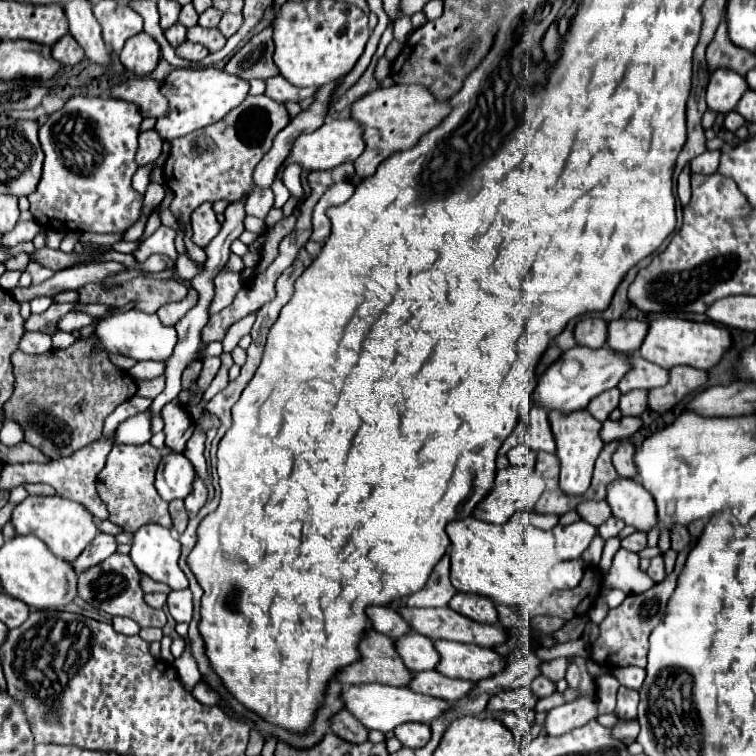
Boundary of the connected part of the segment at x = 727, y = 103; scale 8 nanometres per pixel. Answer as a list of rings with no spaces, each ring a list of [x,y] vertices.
[[[715,69],[707,85],[707,105],[717,113],[729,113],[747,89],[749,85],[739,73],[731,73],[731,69]]]

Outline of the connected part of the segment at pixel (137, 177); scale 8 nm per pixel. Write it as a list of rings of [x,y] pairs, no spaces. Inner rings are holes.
[[[147,165],[147,167],[139,167],[137,169],[137,173],[133,175],[133,189],[137,191],[137,193],[145,193],[145,189],[147,189],[147,185],[149,185],[149,173],[151,173],[151,165]]]

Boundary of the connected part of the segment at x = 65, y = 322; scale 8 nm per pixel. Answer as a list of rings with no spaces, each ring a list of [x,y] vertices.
[[[71,311],[71,313],[67,313],[65,317],[61,317],[59,329],[63,329],[63,331],[79,331],[79,329],[91,325],[91,321],[93,321],[93,317],[91,317],[89,313]]]

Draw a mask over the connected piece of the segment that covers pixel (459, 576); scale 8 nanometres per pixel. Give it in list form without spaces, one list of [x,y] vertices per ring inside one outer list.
[[[530,511],[515,513],[515,515],[513,515],[507,523],[503,523],[503,525],[491,525],[491,523],[479,521],[479,519],[475,519],[475,517],[467,517],[467,519],[449,523],[449,525],[447,525],[447,535],[449,535],[449,539],[451,539],[451,585],[453,585],[457,591],[461,591],[461,593],[477,593],[477,595],[483,595],[483,597],[493,599],[497,605],[509,605],[509,607],[521,607],[521,605],[527,605],[527,603],[531,603],[531,601],[543,601],[545,597],[549,597],[549,595],[555,591],[553,585],[549,583],[549,571],[551,571],[551,567],[553,567],[555,563],[563,563],[563,561],[561,561],[559,555],[557,555],[557,541],[555,541],[555,537],[553,537],[553,529],[555,529],[557,525],[554,526],[551,531],[545,531],[545,529],[540,529],[538,526],[539,519],[545,517],[545,514]]]

